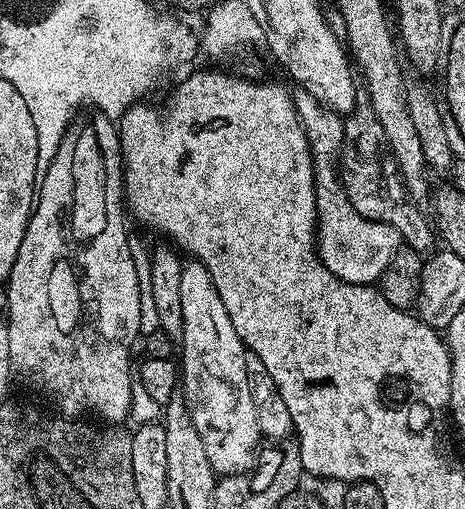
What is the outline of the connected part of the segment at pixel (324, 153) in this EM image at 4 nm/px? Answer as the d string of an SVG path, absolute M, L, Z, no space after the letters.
M298 91L293 94L294 108L298 110L298 118L302 121L302 126L306 129L306 138L310 144L310 154L314 156L314 194L316 195L316 215L318 224L316 226L316 248L318 258L342 281L347 281L353 285L374 285L381 277L384 267L392 263L392 255L396 255L398 249L403 248L404 242L390 225L385 225L382 221L373 221L356 211L348 199L345 189L342 188L340 180L340 150L344 144L342 140L343 118L338 115L331 115L326 112L314 96L305 91Z

